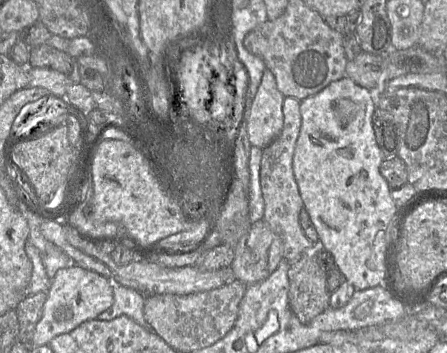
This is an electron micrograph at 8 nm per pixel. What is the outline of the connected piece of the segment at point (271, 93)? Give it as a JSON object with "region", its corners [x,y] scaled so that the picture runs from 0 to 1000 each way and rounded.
{"region":[[[593,193],[550,354],[564,414],[591,422],[626,380],[635,346],[635,275],[620,249],[611,207]]]}

